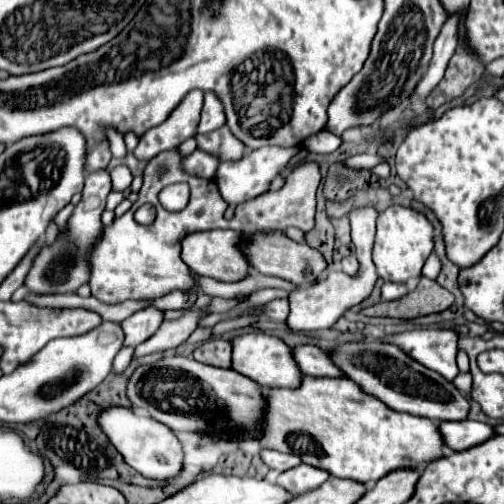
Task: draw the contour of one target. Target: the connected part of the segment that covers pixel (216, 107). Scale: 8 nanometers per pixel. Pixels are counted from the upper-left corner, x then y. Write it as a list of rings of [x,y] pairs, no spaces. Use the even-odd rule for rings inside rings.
[[[205,93],[199,133],[211,133],[215,129],[221,129],[223,125],[225,125],[225,111],[221,107],[221,101],[213,93]]]

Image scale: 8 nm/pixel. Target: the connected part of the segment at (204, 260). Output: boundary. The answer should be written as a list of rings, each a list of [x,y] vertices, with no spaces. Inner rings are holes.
[[[223,229],[195,231],[185,235],[185,239],[181,241],[181,259],[191,271],[199,275],[207,275],[217,281],[239,281],[249,275],[249,263],[239,249],[241,241],[243,235],[237,231],[223,231]]]

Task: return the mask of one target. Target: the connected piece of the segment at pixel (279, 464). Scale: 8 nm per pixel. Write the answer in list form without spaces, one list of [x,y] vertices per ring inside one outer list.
[[[261,451],[261,457],[275,471],[287,471],[301,463],[301,459],[297,455],[287,455],[287,453],[279,453],[279,451]]]

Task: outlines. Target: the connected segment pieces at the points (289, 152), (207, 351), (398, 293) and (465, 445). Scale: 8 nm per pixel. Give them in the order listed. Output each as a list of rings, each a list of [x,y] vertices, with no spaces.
[[[261,147],[259,151],[249,151],[239,161],[223,161],[217,175],[215,175],[215,183],[217,183],[223,199],[229,205],[239,205],[243,201],[249,201],[253,197],[267,193],[275,175],[281,173],[281,169],[287,165],[287,161],[297,151],[299,151],[299,147],[289,147],[289,149],[285,149],[285,147]]]
[[[209,339],[203,345],[199,345],[193,351],[193,359],[205,363],[205,365],[213,365],[213,367],[225,367],[229,369],[231,363],[231,349],[229,349],[229,341],[225,339]]]
[[[385,281],[381,287],[381,301],[389,301],[389,299],[399,299],[407,293],[407,287],[403,283],[393,283],[393,281]]]
[[[463,419],[463,421],[441,421],[437,425],[441,439],[453,451],[463,451],[493,437],[493,427],[487,423]]]

